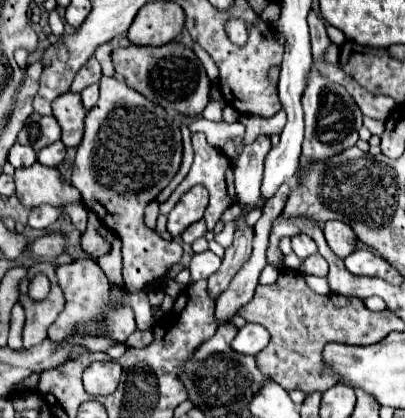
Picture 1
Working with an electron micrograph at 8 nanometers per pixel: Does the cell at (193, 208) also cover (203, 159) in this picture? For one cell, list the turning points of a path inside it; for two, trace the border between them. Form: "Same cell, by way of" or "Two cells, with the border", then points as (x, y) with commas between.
Two cells, with the border (167, 216), (186, 191), (200, 184), (208, 188), (209, 191), (209, 203), (205, 210), (204, 219)

